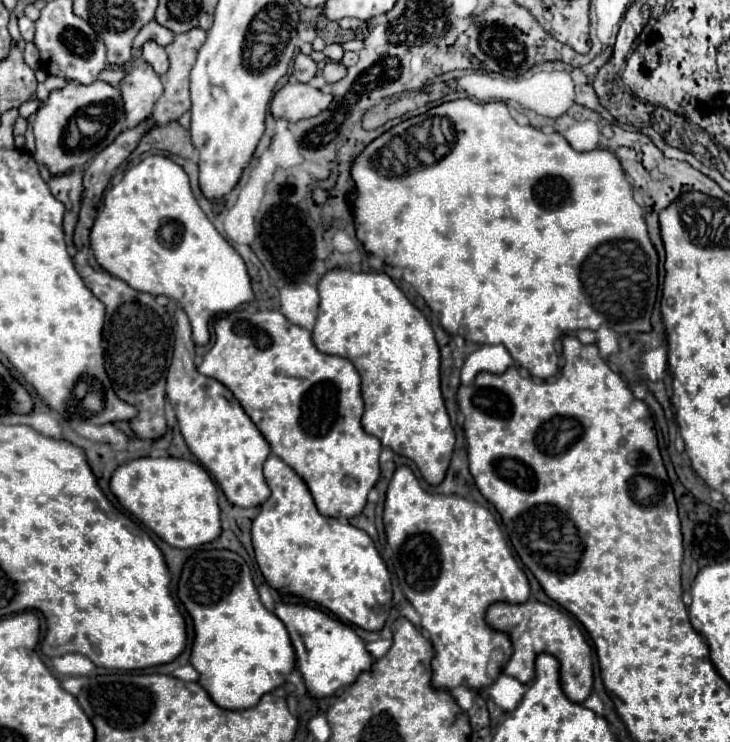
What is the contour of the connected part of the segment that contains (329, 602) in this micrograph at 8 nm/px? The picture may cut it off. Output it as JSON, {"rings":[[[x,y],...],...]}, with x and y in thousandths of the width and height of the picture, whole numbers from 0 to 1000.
{"rings":[[[368,613],[368,619],[363,621],[363,646],[371,659],[371,670],[358,681],[358,689],[347,702],[344,721],[349,753],[366,786],[388,802],[407,802],[432,810],[442,821],[451,821],[467,837],[475,837],[503,850],[522,850],[536,823],[538,799],[533,770],[519,743],[514,740],[511,726],[500,716],[484,710],[477,701],[473,708],[464,699],[440,694],[429,678],[418,648],[379,613]]]}

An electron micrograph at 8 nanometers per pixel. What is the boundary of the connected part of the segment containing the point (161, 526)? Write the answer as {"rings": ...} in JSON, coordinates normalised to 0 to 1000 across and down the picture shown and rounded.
{"rings":[[[193,616],[166,627],[152,643],[152,662],[163,678],[196,702],[226,732],[245,740],[262,740],[300,726],[303,697],[297,681],[297,656],[286,637],[253,619]]]}

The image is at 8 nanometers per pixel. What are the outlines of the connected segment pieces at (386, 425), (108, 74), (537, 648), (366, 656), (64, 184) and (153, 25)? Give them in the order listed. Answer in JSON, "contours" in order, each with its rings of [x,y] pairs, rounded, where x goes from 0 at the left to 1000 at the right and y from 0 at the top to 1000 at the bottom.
{"contours":[[[[481,363],[448,365],[437,384],[437,414],[434,435],[429,441],[429,462],[440,476],[464,478],[478,484],[495,505],[495,530],[500,540],[497,578],[514,586],[522,600],[536,602],[541,611],[560,616],[579,646],[590,654],[601,654],[623,605],[623,584],[615,559],[610,554],[601,511],[601,465],[596,449],[585,435],[582,425],[563,411],[552,392],[536,379],[530,368],[497,368]]],[[[168,90],[168,93],[144,93],[144,96],[136,101],[136,106],[138,106],[138,109],[147,109],[147,112],[155,115],[155,117],[163,117],[166,106],[171,104],[171,96],[174,96],[174,90]]],[[[725,807],[714,815],[700,813],[675,813],[667,821],[667,840],[678,840],[686,850],[695,850],[703,864],[703,883],[697,894],[689,899],[692,910],[700,910],[711,915],[714,920],[725,920],[733,912],[733,885],[738,880],[755,880],[768,891],[767,919],[771,931],[782,945],[799,947],[812,929],[812,888],[810,888],[810,872],[804,869],[793,840],[774,823],[760,821],[749,813],[738,813],[733,807]]],[[[377,813],[377,829],[393,842],[393,850],[399,856],[399,864],[404,869],[404,883],[407,883],[407,902],[415,907],[415,915],[418,915],[418,923],[423,929],[423,934],[429,939],[451,939],[456,937],[462,929],[473,926],[473,923],[481,923],[492,907],[497,904],[505,904],[508,896],[511,896],[511,885],[508,880],[500,875],[500,864],[473,840],[467,840],[464,834],[453,832],[451,826],[440,823],[440,821],[432,821],[426,815],[418,815],[418,813]]],[[[105,228],[105,230],[89,233],[84,239],[81,236],[70,239],[67,252],[70,252],[70,260],[92,282],[89,284],[89,295],[86,295],[86,309],[89,309],[92,327],[97,333],[100,330],[97,327],[100,311],[103,311],[103,303],[105,303],[105,295],[108,295],[108,276],[111,276],[111,265],[114,265],[114,230]]],[[[204,28],[193,42],[190,42],[190,47],[185,50],[185,66],[193,66],[201,55],[212,55],[212,58],[218,58],[221,63],[226,63],[226,61],[232,61],[232,58],[237,58],[237,53],[240,53],[240,44],[234,44],[232,39],[226,39],[226,36],[221,36],[215,28]]]]}

